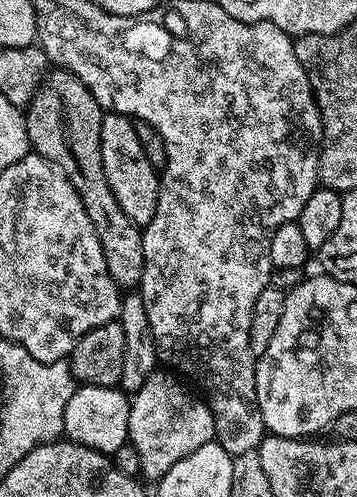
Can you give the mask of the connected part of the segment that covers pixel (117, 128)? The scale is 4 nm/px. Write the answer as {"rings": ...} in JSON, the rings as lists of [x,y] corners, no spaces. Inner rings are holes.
{"rings":[[[105,114],[102,121],[102,169],[106,169],[106,181],[110,181],[110,189],[114,197],[118,197],[118,205],[122,205],[122,213],[130,217],[136,226],[143,229],[154,217],[154,209],[158,209],[158,193],[160,192],[160,175],[154,165],[142,153],[142,141],[138,141],[136,123],[126,115]]]}

